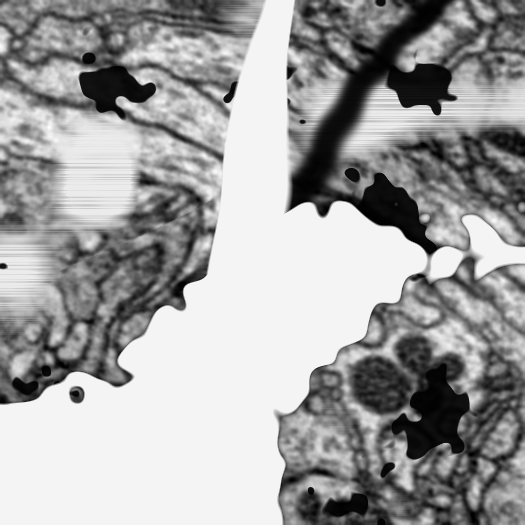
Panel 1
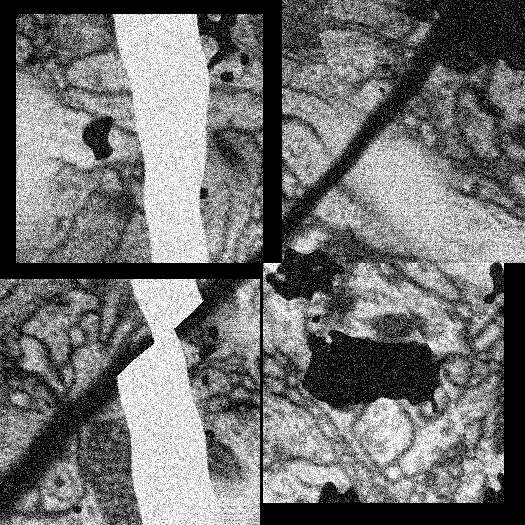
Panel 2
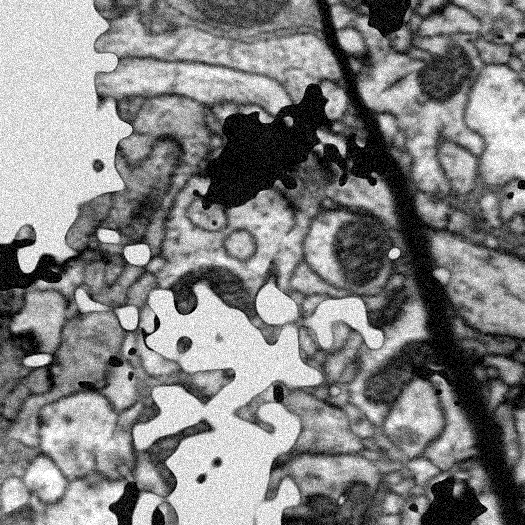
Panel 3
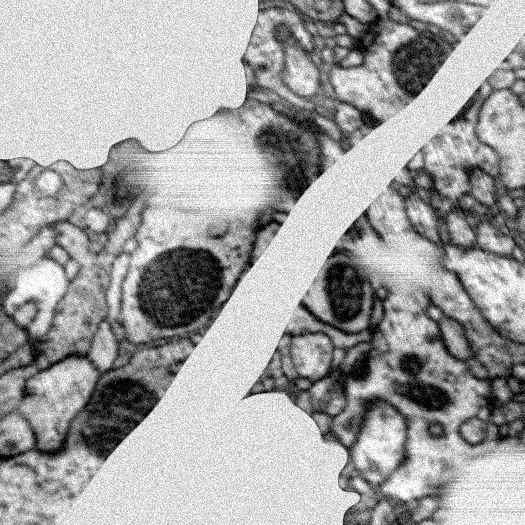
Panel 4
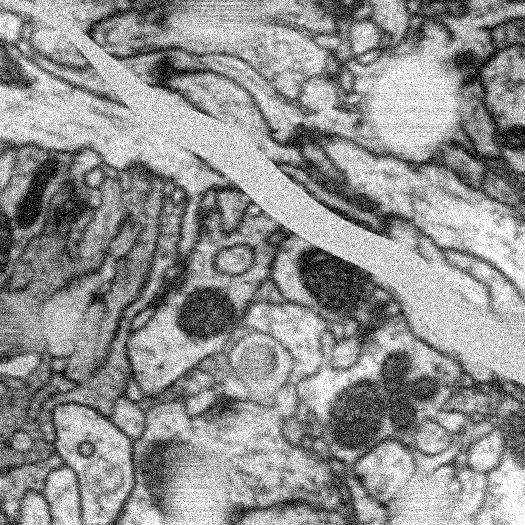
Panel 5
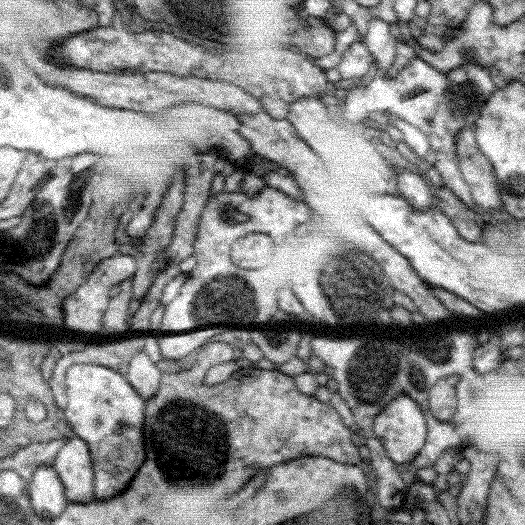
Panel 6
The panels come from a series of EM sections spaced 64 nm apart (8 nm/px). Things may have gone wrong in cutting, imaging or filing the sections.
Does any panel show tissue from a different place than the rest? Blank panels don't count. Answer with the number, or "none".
none

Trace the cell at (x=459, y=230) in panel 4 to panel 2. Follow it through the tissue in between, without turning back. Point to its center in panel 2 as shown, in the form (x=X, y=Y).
(x=464, y=179)

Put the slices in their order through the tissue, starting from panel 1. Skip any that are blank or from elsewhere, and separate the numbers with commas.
1, 5, 6, 2, 3, 4

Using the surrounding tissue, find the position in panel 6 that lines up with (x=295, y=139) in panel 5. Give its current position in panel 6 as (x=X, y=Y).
(x=296, y=159)

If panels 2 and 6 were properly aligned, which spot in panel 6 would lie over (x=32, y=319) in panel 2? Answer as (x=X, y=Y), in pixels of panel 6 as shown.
(x=73, y=285)

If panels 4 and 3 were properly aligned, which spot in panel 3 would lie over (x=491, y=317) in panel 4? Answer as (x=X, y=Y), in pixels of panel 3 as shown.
(x=458, y=306)

